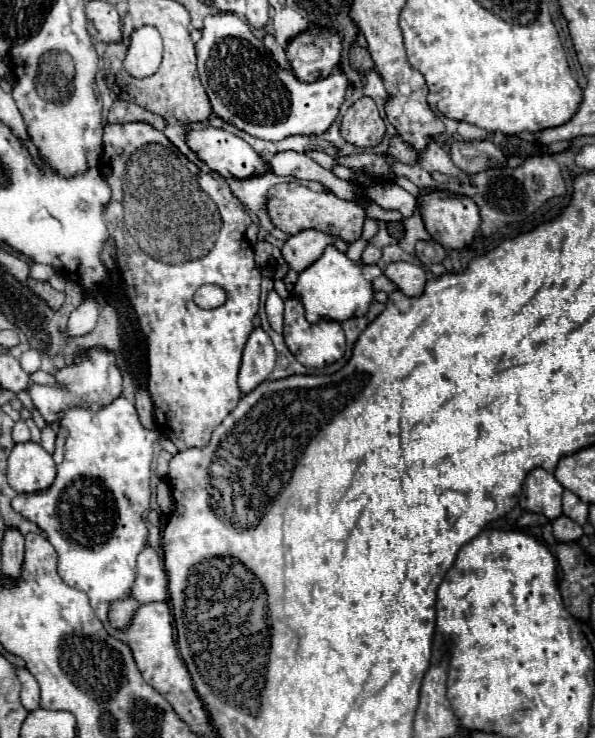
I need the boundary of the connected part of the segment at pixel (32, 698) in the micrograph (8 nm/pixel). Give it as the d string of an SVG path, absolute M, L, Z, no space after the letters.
M16 669L16 673L18 673L18 679L20 679L20 683L22 683L22 691L20 691L22 705L24 705L28 711L38 709L38 705L40 705L40 689L38 689L36 679L30 675L28 669Z

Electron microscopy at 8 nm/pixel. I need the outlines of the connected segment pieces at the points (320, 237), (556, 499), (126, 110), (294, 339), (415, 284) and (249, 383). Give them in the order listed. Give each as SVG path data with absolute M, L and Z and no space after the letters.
M300 231L298 235L292 235L284 247L282 247L282 257L286 259L286 263L290 265L290 269L294 269L296 273L302 273L306 267L310 267L326 249L326 245L336 245L340 251L348 249L348 243L344 243L338 237L330 237L324 235L322 231Z
M532 469L526 477L520 505L526 511L544 513L548 519L562 515L562 493L564 487L544 469Z
M122 99L114 101L114 105L108 111L108 123L130 123L130 121L150 123L158 131L162 131L166 127L164 117L154 115L154 113L150 113L150 111L138 107L136 103L130 103L130 101L122 101Z
M288 297L286 299L286 309L284 309L284 341L290 349L290 353L304 365L304 367L326 367L334 361L338 361L344 355L346 349L346 337L342 331L342 325L338 321L330 319L320 319L318 323L308 323L304 317L304 305L298 297Z
M396 261L390 263L384 271L388 279L392 279L398 289L408 295L408 297L420 297L424 293L424 283L426 283L426 273L422 267L406 261Z
M256 327L248 337L248 343L242 355L242 365L238 373L240 391L246 395L262 381L266 381L274 369L274 363L276 363L276 351L274 351L272 339L264 329Z

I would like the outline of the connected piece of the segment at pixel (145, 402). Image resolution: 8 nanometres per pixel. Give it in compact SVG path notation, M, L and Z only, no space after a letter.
M136 389L136 409L144 423L144 427L154 429L154 413L152 413L152 399L146 389Z

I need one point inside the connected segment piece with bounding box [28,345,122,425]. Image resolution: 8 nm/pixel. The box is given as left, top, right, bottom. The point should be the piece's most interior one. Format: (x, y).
(91, 379)

